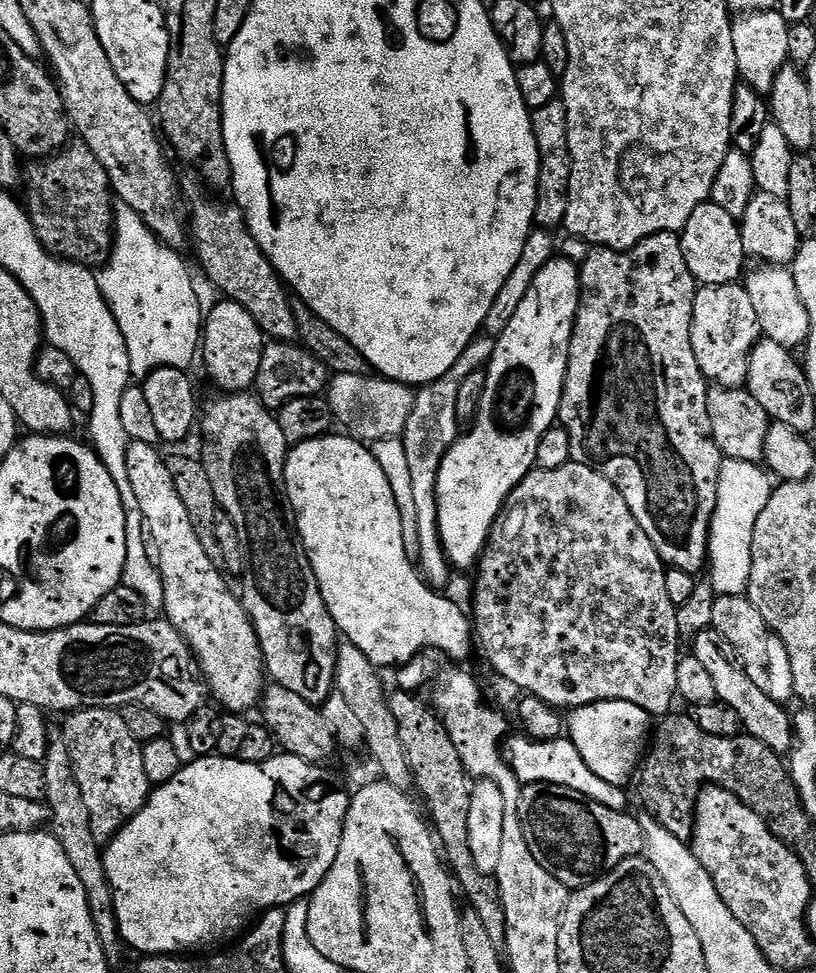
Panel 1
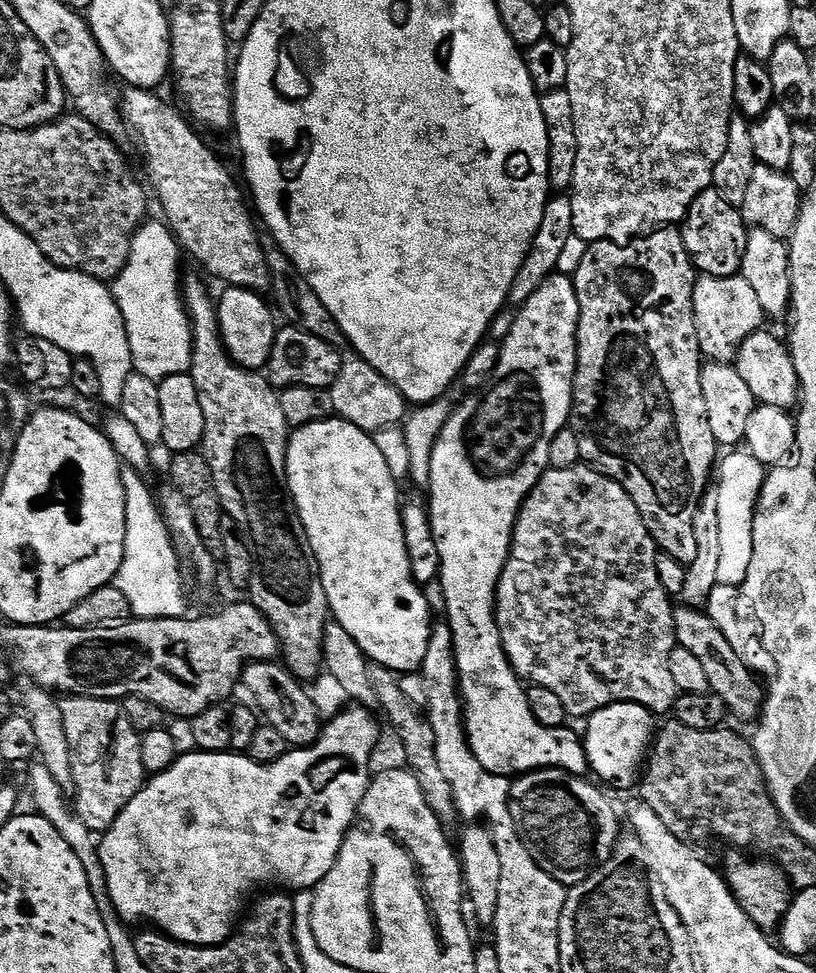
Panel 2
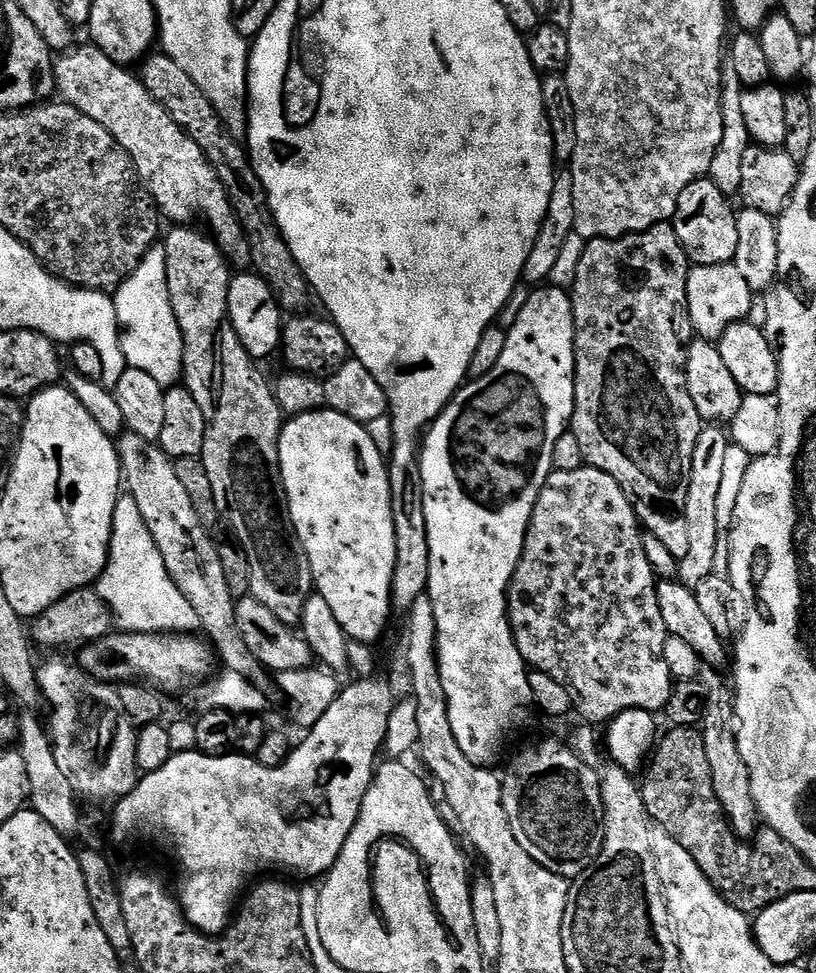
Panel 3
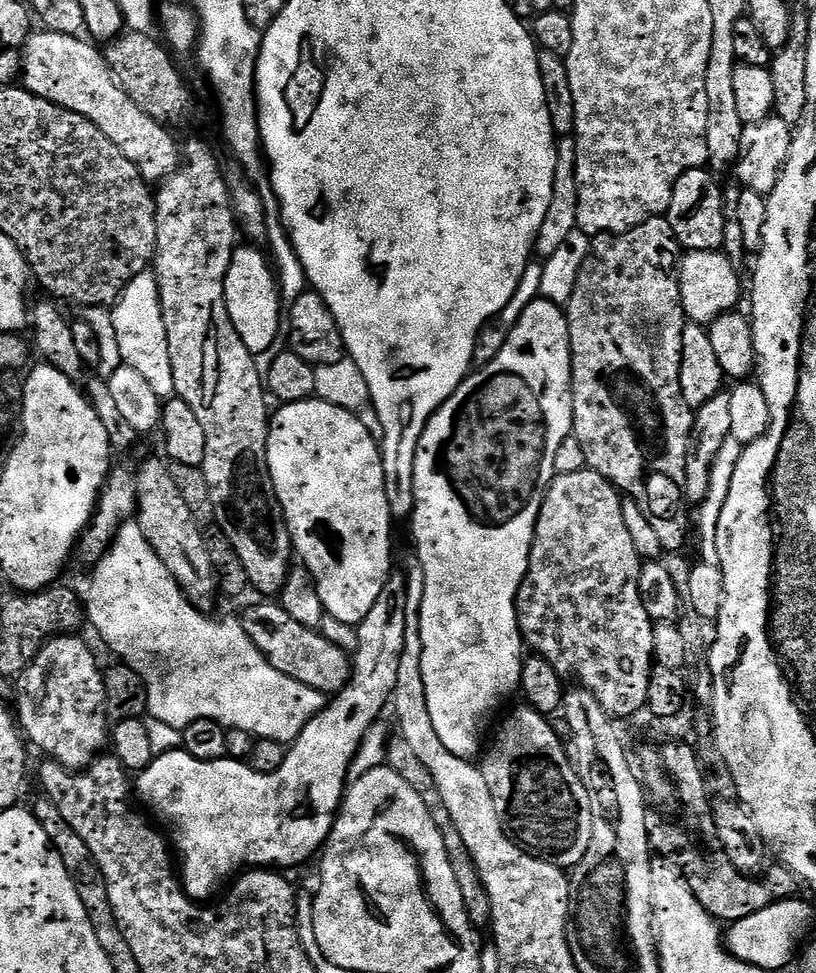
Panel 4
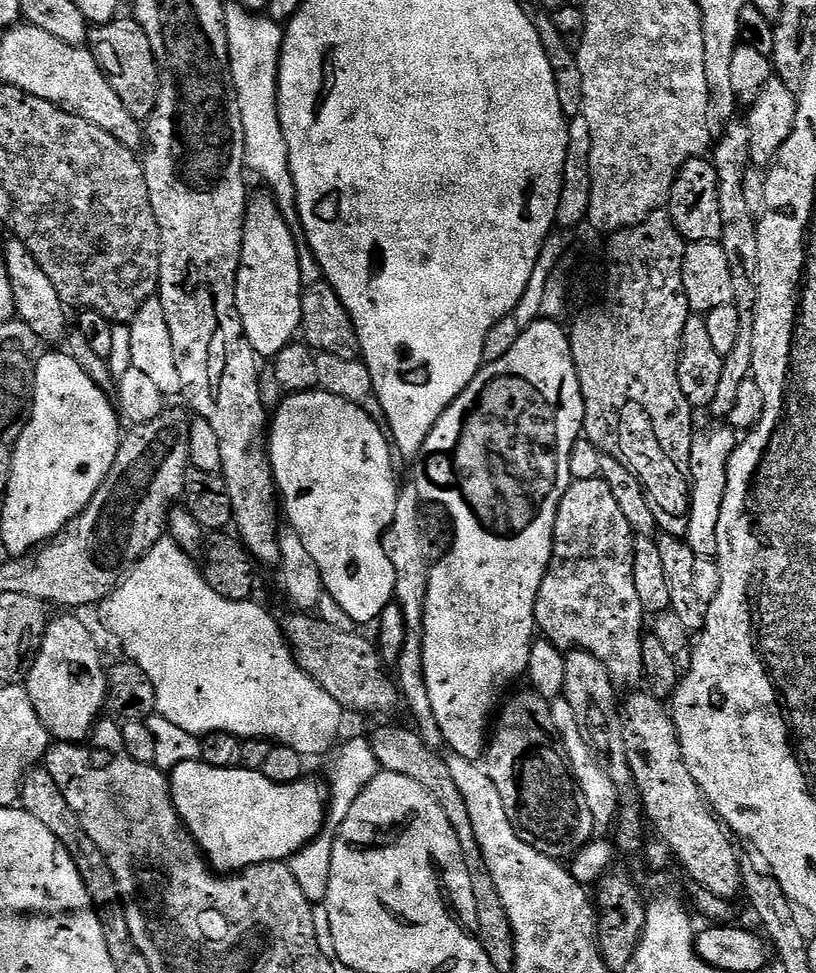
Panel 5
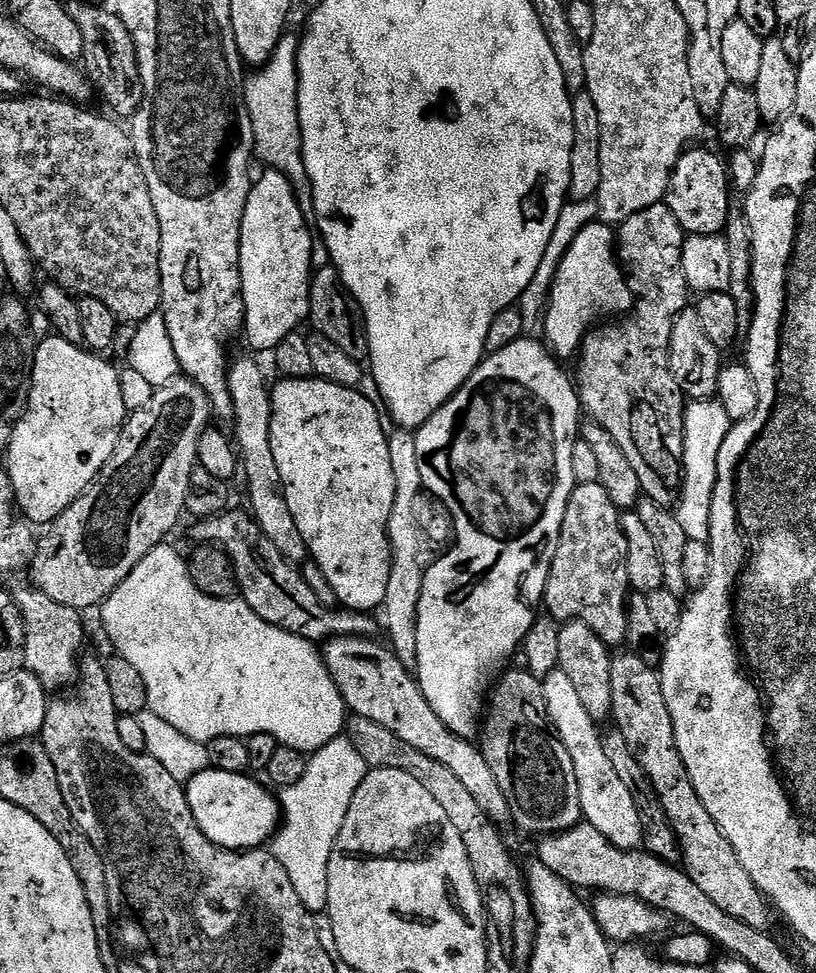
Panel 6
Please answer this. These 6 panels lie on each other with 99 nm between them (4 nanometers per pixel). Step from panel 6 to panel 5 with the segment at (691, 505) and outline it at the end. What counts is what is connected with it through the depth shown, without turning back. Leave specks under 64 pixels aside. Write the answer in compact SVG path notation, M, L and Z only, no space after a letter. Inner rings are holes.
M731 426L712 428L695 437L690 454L690 470L692 481L692 509L688 523L687 544L698 556L715 557L718 546L718 514L722 514L722 498L726 494L726 478L728 477L728 459L736 449L738 432Z

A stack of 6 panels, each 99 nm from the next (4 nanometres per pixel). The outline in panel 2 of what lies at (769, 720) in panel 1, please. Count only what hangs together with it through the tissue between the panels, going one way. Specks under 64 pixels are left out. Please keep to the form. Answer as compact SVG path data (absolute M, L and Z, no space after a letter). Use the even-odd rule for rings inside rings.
M687 606L677 607L674 611L674 626L677 645L690 650L690 654L694 654L698 662L702 662L703 668L706 669L709 689L715 692L718 698L722 698L729 713L740 720L755 721L761 715L764 706L765 689L756 673L748 669L746 662L742 662L738 654L734 654L734 646L726 642L726 634L722 634L722 630L714 626L707 611Z

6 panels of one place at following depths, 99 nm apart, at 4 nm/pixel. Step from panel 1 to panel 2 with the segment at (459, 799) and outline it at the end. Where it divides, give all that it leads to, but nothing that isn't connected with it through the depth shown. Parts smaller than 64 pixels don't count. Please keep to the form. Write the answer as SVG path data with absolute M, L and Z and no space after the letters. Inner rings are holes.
M369 663L368 673L370 674L370 686L374 686L379 711L382 710L388 715L388 720L392 723L392 728L396 731L401 746L404 747L404 756L408 759L407 767L418 778L430 810L434 810L434 814L441 822L457 819L458 809L454 794L450 782L446 780L446 775L442 774L442 769L438 764L435 754L435 736L427 719L422 715L421 709L408 701L406 694L402 692L402 683L397 673L374 663Z

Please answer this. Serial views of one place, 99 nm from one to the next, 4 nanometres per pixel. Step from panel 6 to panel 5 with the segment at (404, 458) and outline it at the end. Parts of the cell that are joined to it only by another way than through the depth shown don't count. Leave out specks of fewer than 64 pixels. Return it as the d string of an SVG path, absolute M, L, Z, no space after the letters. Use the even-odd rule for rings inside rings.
M401 487L396 513L388 531L384 533L384 549L390 558L390 566L396 571L395 603L400 605L405 622L405 642L400 659L394 664L394 676L398 681L398 691L403 703L408 703L412 716L416 719L415 727L427 744L440 746L444 744L444 736L440 732L438 722L434 718L434 710L430 706L430 690L426 690L426 674L424 673L424 603L428 593L428 579L432 573L433 557L428 557L428 536L419 532L420 507L422 501L416 495L415 487Z

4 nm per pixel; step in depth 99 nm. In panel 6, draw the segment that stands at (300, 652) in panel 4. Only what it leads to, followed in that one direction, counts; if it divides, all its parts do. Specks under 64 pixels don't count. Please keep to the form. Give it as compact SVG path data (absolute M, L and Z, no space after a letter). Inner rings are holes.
M334 636L323 645L324 665L328 667L336 689L341 692L347 711L352 716L370 718L370 722L386 726L390 734L398 734L402 742L414 746L414 750L422 750L426 758L442 762L442 766L452 771L458 777L458 782L462 782L462 786L474 794L474 802L482 806L482 810L497 826L507 825L512 818L510 806L483 752L473 741L458 738L458 734L454 734L454 730L450 730L450 726L446 726L446 722L434 714L434 706L426 702L419 679L396 657L391 647L376 642L362 636Z

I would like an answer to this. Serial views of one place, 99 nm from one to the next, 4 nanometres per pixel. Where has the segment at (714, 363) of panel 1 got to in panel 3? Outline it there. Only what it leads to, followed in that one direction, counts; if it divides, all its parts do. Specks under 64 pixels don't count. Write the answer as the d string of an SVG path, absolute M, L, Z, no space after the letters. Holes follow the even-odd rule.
M735 263L718 266L695 265L688 274L688 317L699 339L718 342L730 326L747 321L752 312L754 293Z

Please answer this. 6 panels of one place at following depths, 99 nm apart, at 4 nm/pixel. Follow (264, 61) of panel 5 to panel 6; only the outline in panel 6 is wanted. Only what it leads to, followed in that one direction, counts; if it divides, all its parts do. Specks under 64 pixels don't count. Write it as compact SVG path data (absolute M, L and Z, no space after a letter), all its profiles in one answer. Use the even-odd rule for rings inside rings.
M285 31L280 37L274 54L253 76L247 77L243 85L244 101L250 114L256 147L254 156L273 172L281 172L290 182L298 198L298 206L306 217L315 217L312 205L312 183L306 174L306 162L302 154L302 134L298 118L298 54L300 36Z

